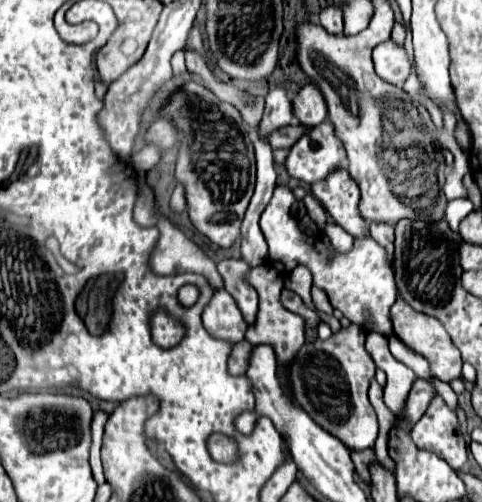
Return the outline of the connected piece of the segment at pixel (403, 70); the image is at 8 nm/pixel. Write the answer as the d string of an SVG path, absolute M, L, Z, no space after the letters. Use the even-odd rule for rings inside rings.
M392 39L374 47L372 53L376 75L392 85L401 87L410 75L410 61L404 47L398 47Z

